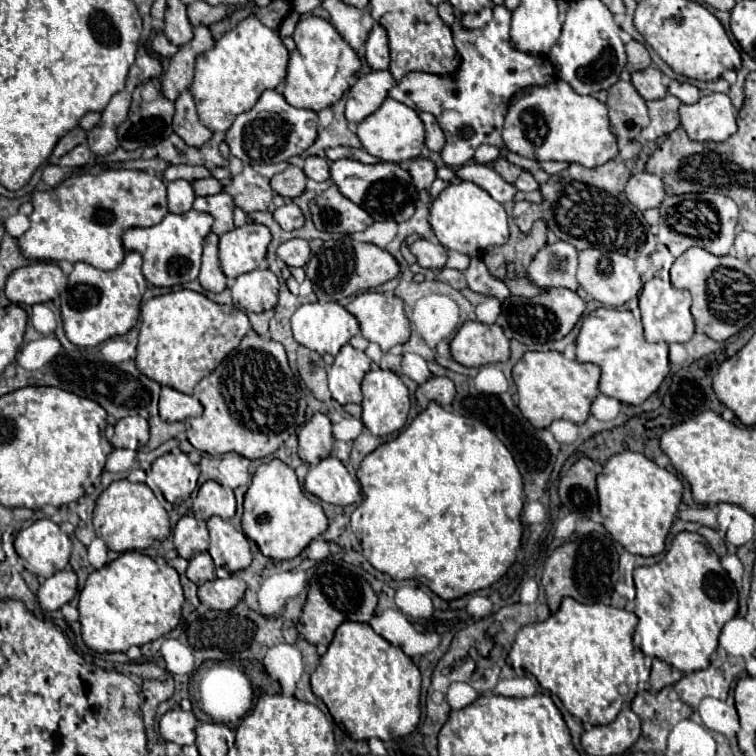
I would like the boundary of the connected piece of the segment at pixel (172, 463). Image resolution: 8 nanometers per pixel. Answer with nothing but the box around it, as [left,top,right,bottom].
[152,449,200,503]

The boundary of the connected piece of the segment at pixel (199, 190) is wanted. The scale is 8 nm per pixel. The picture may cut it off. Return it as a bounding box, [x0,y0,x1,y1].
[192,177,222,197]

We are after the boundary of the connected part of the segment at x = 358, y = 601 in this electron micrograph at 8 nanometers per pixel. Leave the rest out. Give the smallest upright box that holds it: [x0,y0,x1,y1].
[296,561,376,645]

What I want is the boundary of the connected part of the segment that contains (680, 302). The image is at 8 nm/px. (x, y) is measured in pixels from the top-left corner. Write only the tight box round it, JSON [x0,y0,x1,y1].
[640,279,694,343]

